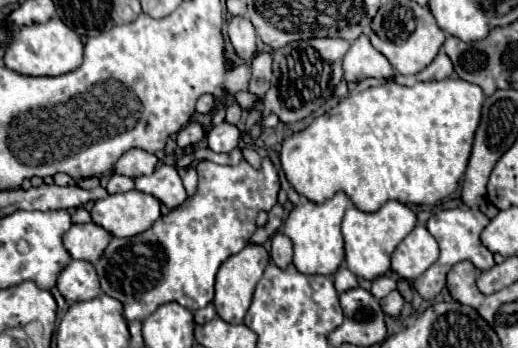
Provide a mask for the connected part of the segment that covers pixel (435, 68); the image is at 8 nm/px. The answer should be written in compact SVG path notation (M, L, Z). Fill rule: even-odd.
M440 50L440 54L432 60L432 64L426 66L422 72L412 74L412 76L396 74L394 80L396 80L398 84L412 86L412 84L416 84L416 82L426 82L426 80L444 80L444 78L448 78L448 76L452 76L452 60L450 60L450 56L448 56L444 50Z

